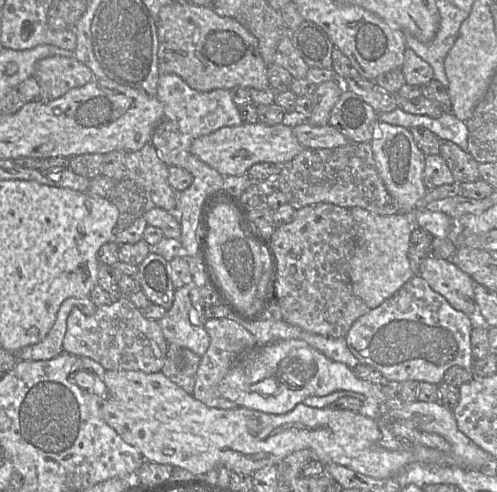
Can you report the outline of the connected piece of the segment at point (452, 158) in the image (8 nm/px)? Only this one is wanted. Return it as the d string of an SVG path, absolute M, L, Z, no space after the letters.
M440 139L440 154L457 183L475 182L480 179L478 162L467 151L450 140Z

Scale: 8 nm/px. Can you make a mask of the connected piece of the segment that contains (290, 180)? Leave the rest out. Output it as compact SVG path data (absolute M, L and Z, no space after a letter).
M371 142L350 143L336 148L303 149L292 160L281 165L277 177L279 190L296 210L324 202L348 209L361 207L378 215L399 213L397 202L378 173Z

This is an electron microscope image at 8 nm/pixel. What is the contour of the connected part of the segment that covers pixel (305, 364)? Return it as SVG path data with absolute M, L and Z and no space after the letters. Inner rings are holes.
M299 339L275 341L246 352L233 365L218 386L220 395L238 406L268 414L286 414L307 397L327 396L346 390L375 399L384 413L388 399L377 385L358 378L346 364L333 361Z

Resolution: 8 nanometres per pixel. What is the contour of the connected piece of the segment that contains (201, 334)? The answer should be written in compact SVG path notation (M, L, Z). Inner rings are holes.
M191 283L175 290L172 307L158 322L168 344L187 348L202 357L210 345L206 320L200 287Z

